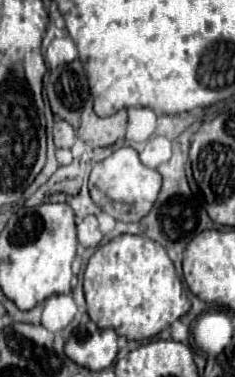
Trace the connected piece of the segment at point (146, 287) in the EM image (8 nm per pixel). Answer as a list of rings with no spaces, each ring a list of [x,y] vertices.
[[[122,234],[96,248],[84,272],[84,296],[90,320],[100,328],[112,328],[118,336],[124,336],[128,340],[146,340],[158,336],[164,328],[168,328],[190,310],[190,300],[184,294],[182,280],[178,278],[166,250],[142,234]]]

